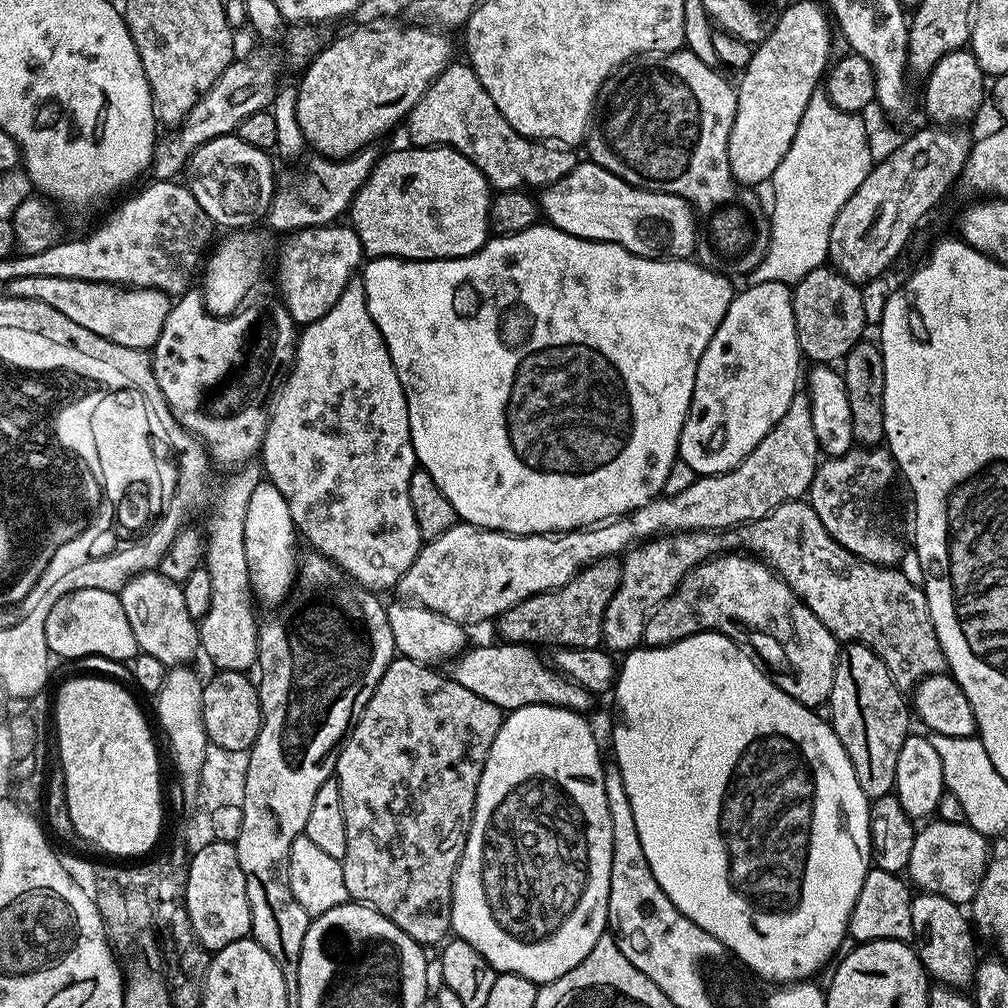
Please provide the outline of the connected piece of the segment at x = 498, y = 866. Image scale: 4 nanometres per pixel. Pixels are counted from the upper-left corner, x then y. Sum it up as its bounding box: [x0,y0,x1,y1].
[451,704,612,986]

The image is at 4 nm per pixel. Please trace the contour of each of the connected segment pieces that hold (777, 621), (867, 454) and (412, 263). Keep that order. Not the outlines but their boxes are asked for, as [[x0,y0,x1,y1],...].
[[643,554,841,710],[806,446,906,566],[362,222,734,536]]

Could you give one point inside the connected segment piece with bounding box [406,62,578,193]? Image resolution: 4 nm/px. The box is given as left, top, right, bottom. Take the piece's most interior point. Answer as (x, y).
(455, 112)

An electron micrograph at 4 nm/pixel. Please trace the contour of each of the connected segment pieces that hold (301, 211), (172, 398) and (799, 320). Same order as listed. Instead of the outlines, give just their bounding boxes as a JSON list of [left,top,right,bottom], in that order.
[[266,146,376,234],[150,290,298,469],[792,266,865,365]]

